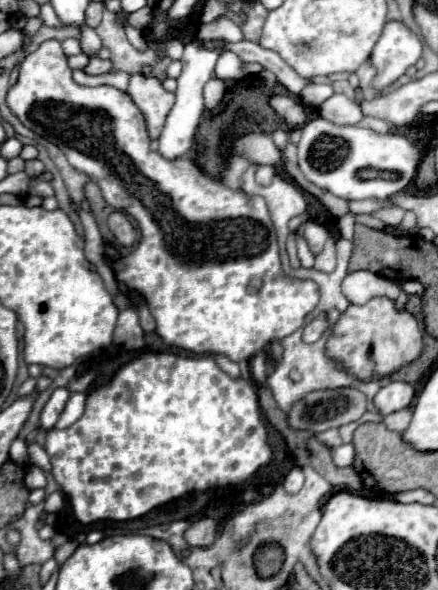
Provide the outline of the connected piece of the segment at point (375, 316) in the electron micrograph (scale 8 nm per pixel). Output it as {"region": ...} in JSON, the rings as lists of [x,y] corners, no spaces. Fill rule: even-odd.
{"region":[[[374,297],[366,305],[350,305],[334,325],[326,343],[326,353],[346,367],[360,381],[382,379],[384,375],[414,361],[422,351],[422,333],[416,319],[404,311],[396,313],[394,303],[386,297]]]}

